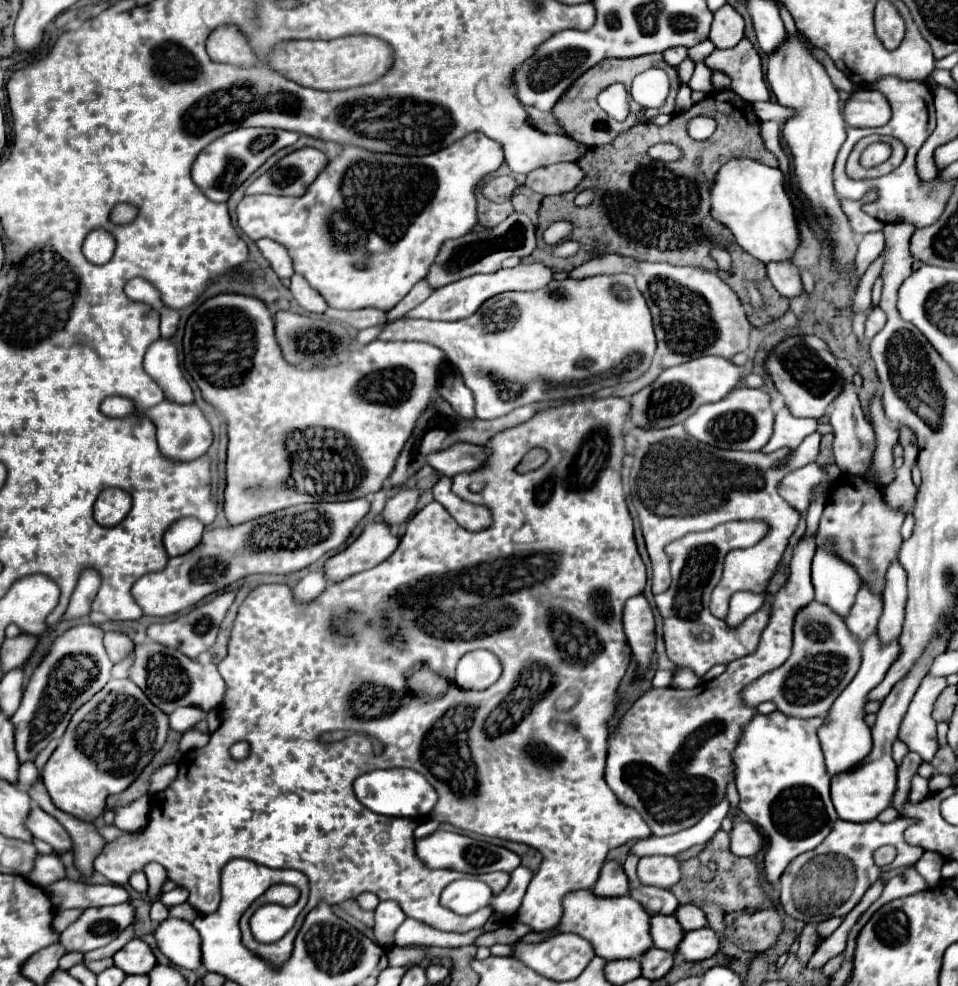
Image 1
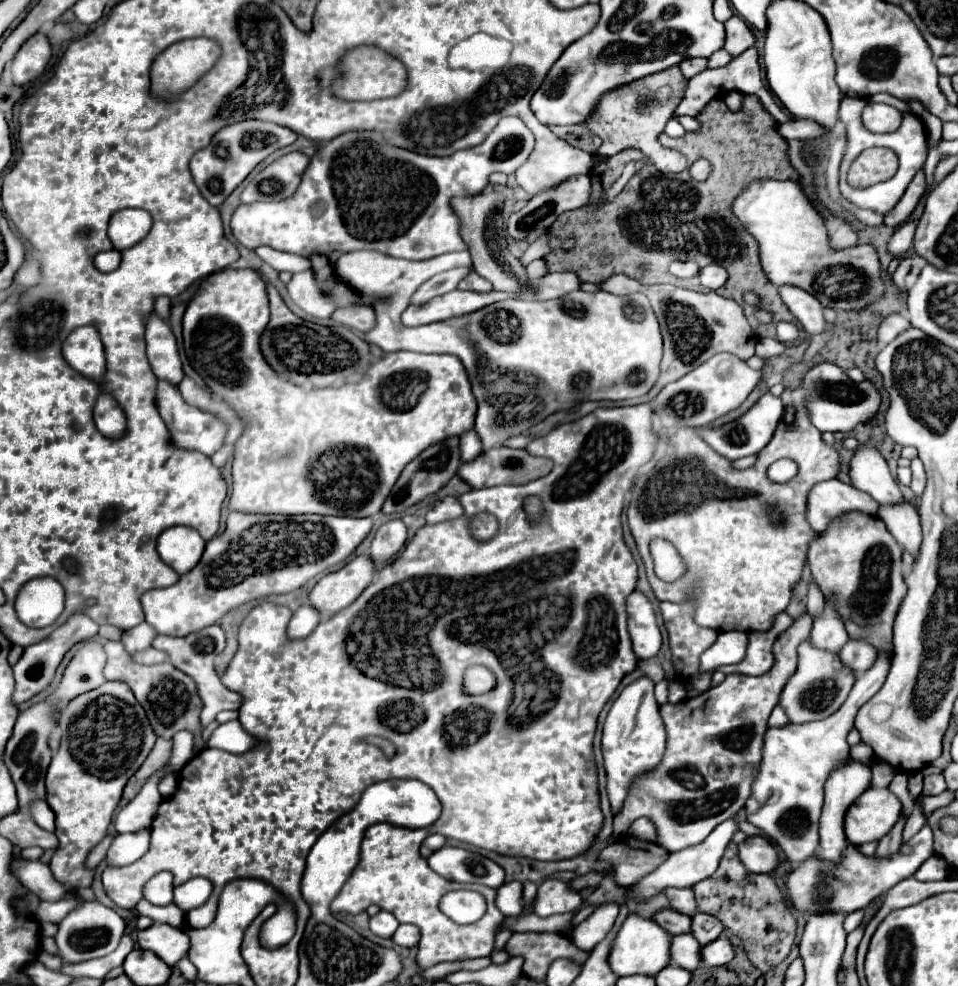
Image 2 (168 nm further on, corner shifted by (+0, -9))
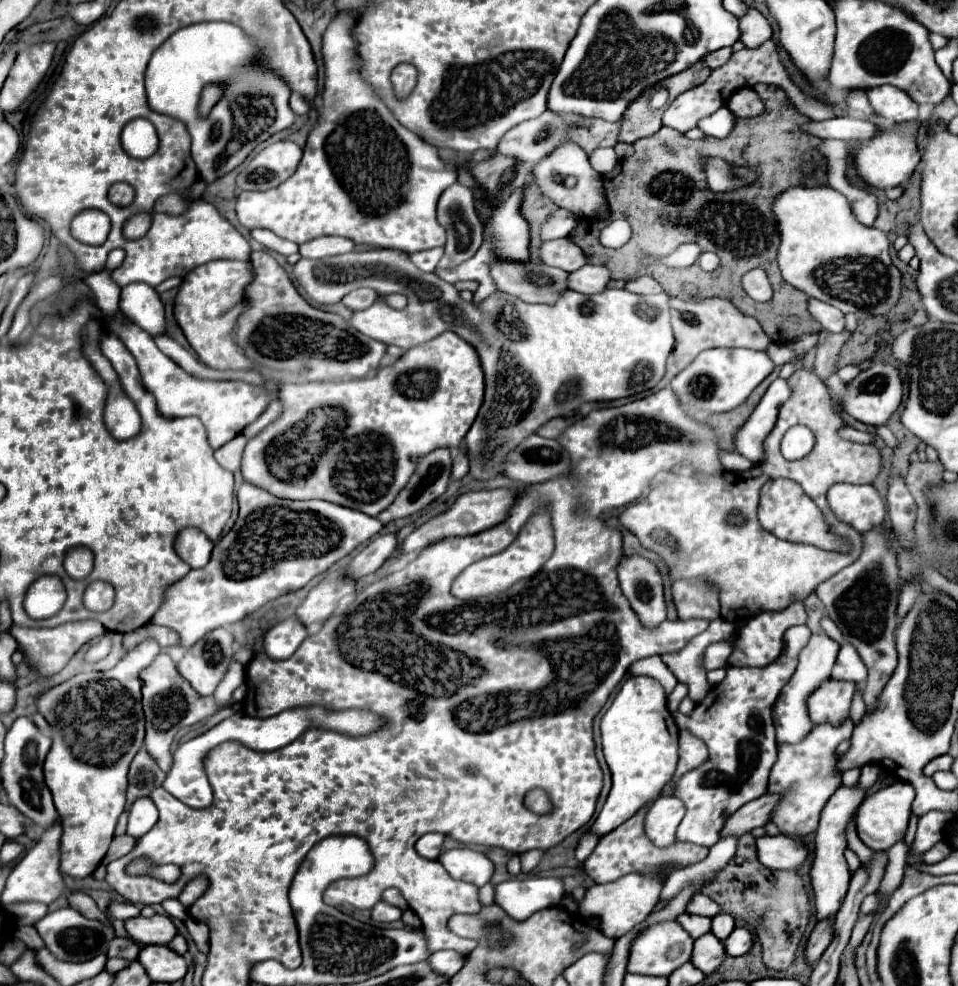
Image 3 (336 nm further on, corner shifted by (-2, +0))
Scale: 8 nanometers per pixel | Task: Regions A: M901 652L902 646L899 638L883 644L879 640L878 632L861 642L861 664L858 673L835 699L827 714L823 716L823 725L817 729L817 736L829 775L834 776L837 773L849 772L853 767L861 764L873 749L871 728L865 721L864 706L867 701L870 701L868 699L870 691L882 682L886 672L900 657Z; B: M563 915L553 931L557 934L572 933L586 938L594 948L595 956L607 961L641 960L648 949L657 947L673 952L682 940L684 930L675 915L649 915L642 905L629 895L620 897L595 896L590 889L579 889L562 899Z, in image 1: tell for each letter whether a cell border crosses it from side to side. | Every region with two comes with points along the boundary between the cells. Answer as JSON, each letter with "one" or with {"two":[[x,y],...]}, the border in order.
{"A":"one","B":{"two":[[651,916],[649,919],[649,934],[653,946]]}}

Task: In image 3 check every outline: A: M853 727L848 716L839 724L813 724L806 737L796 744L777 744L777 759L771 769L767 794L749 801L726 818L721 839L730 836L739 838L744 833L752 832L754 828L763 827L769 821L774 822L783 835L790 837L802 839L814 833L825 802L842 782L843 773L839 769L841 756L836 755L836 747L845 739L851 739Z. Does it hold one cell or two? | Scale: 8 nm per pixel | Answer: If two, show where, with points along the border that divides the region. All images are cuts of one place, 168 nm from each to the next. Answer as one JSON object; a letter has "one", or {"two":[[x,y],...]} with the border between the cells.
{"A":{"two":[[767,794],[773,793],[780,797],[770,811],[771,820]]}}

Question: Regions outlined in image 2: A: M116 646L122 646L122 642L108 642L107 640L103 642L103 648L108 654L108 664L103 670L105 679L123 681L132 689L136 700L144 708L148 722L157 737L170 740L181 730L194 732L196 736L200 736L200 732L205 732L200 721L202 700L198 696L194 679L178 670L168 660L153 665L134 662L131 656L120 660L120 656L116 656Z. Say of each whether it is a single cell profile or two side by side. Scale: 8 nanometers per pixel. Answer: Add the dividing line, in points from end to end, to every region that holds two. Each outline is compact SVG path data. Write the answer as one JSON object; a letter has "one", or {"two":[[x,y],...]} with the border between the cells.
{"A":"one"}

